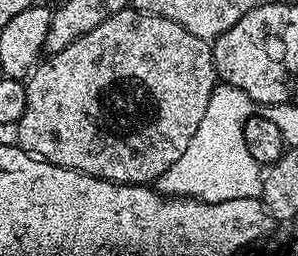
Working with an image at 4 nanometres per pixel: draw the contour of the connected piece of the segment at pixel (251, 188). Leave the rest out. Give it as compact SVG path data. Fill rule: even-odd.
M225 83L215 84L208 108L200 118L200 127L188 143L184 155L164 171L156 182L159 193L172 197L193 197L196 201L220 203L228 199L261 198L263 166L252 159L244 143L244 123L255 116L254 100L244 91Z

